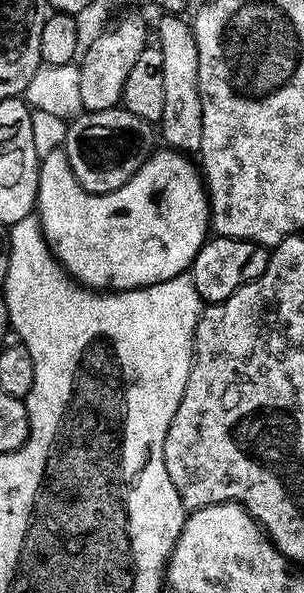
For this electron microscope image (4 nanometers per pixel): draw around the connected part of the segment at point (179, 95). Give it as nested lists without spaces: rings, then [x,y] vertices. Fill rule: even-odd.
[[[162,16],[158,22],[156,45],[164,56],[164,112],[160,123],[160,138],[166,141],[163,143],[171,150],[198,152],[201,151],[204,136],[198,87],[198,53],[191,23],[184,19],[182,16]]]

